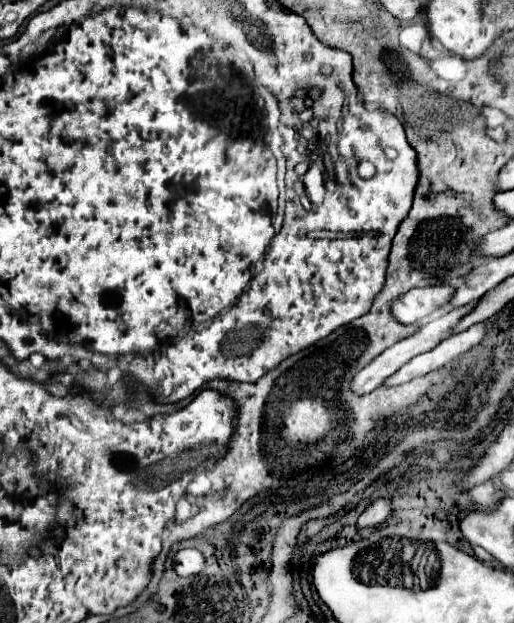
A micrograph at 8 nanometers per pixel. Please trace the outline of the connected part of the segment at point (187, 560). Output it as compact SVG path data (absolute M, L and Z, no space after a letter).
M177 550L173 556L173 572L177 576L195 576L203 568L203 554L199 550Z

